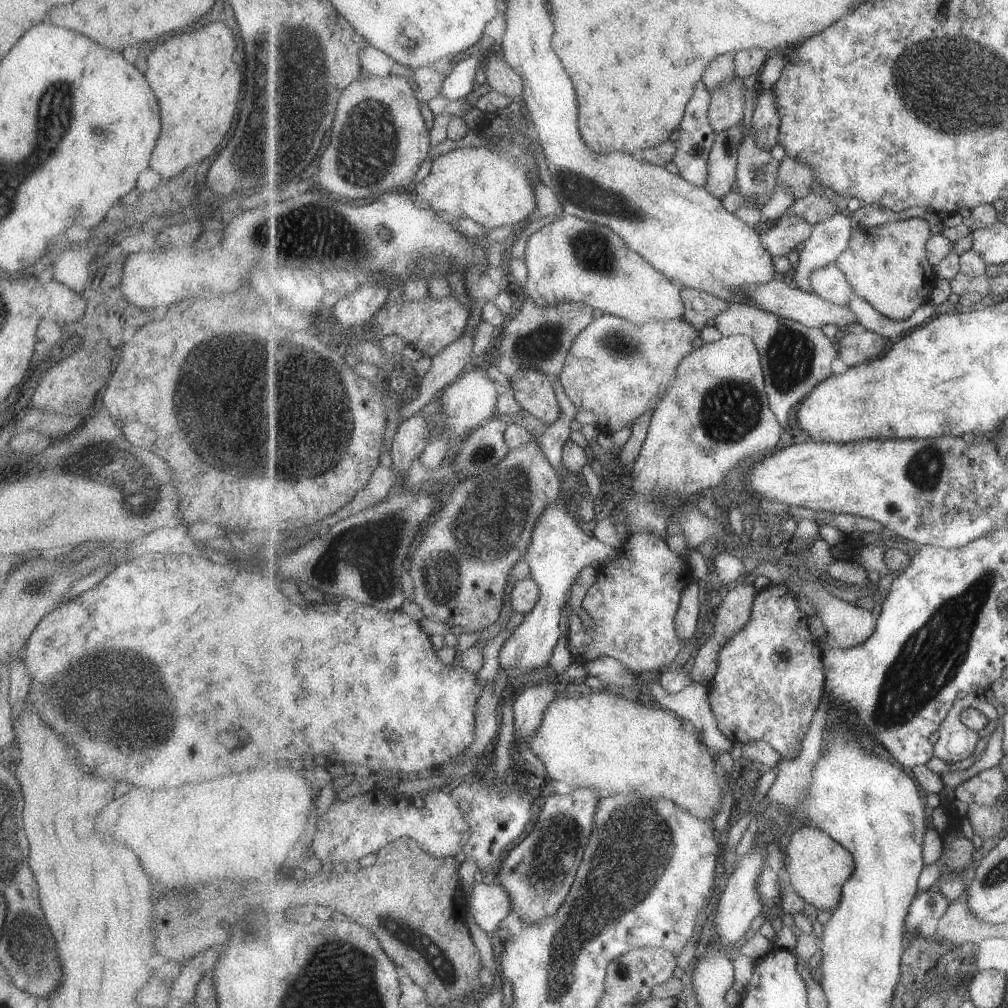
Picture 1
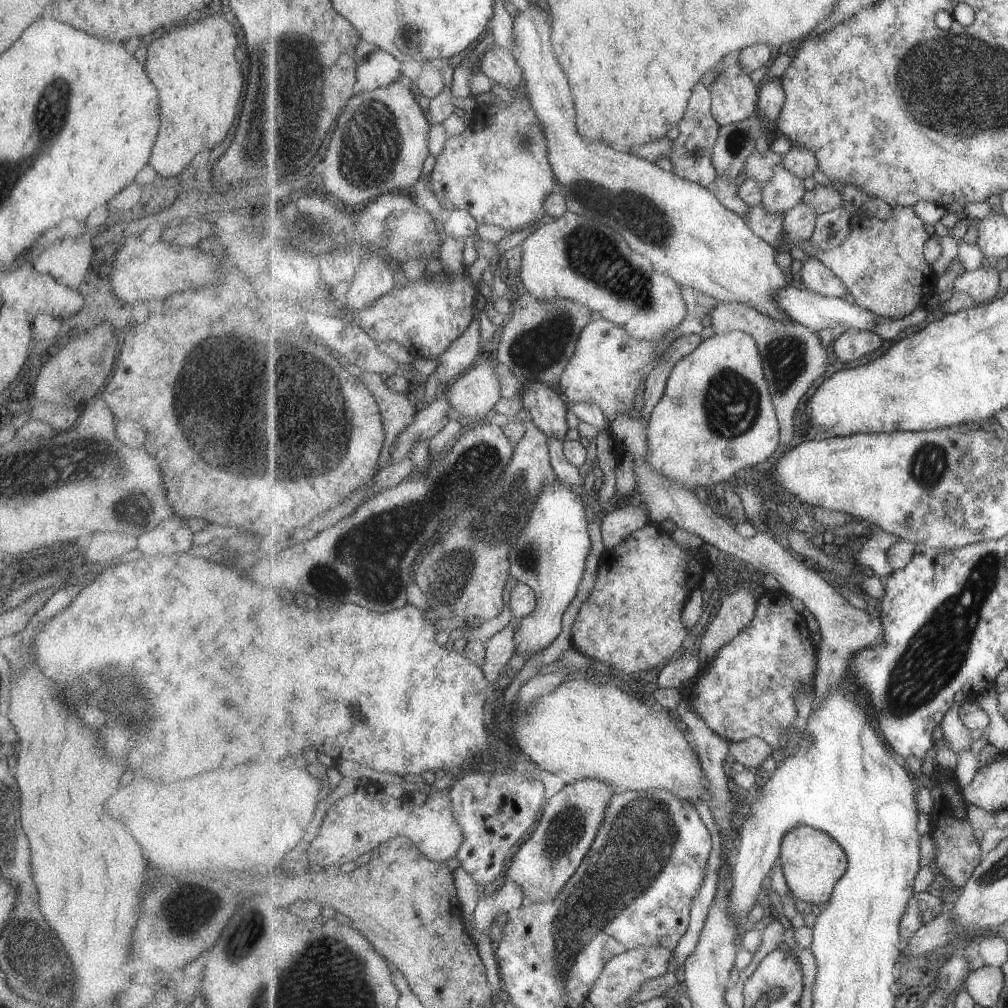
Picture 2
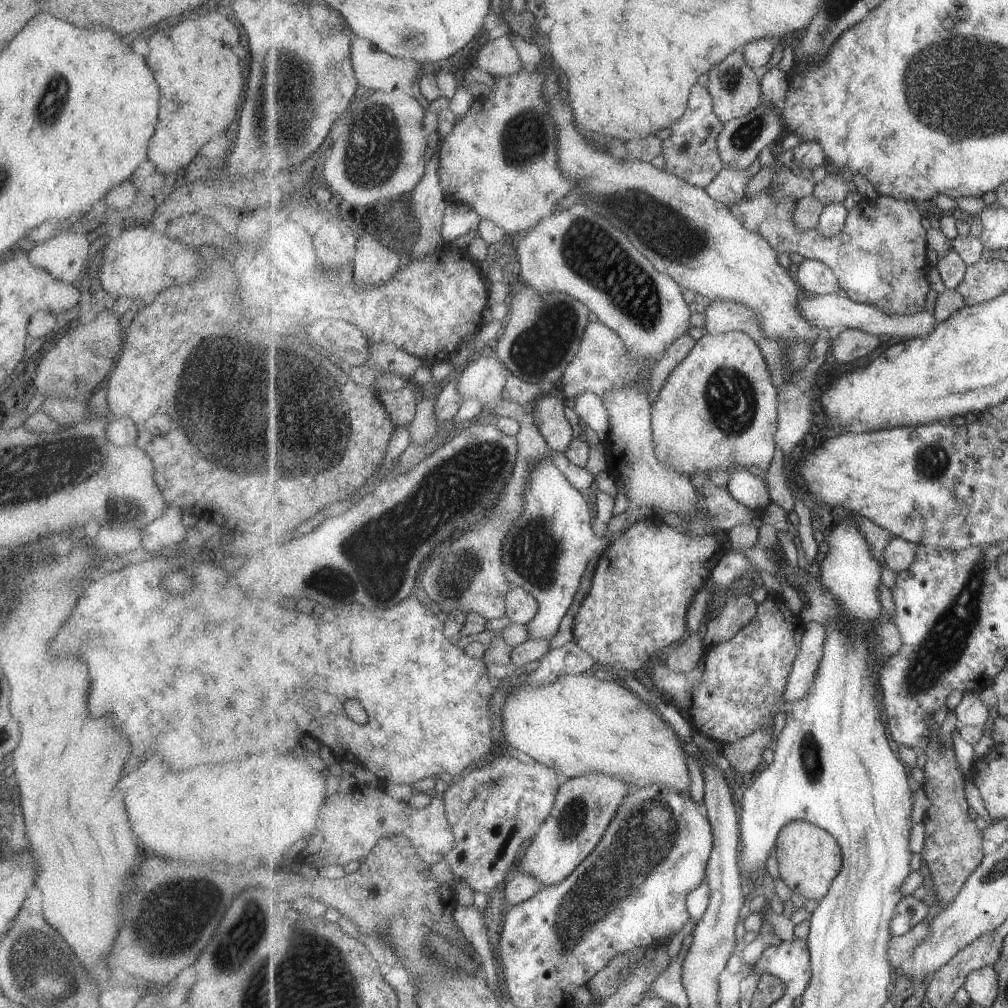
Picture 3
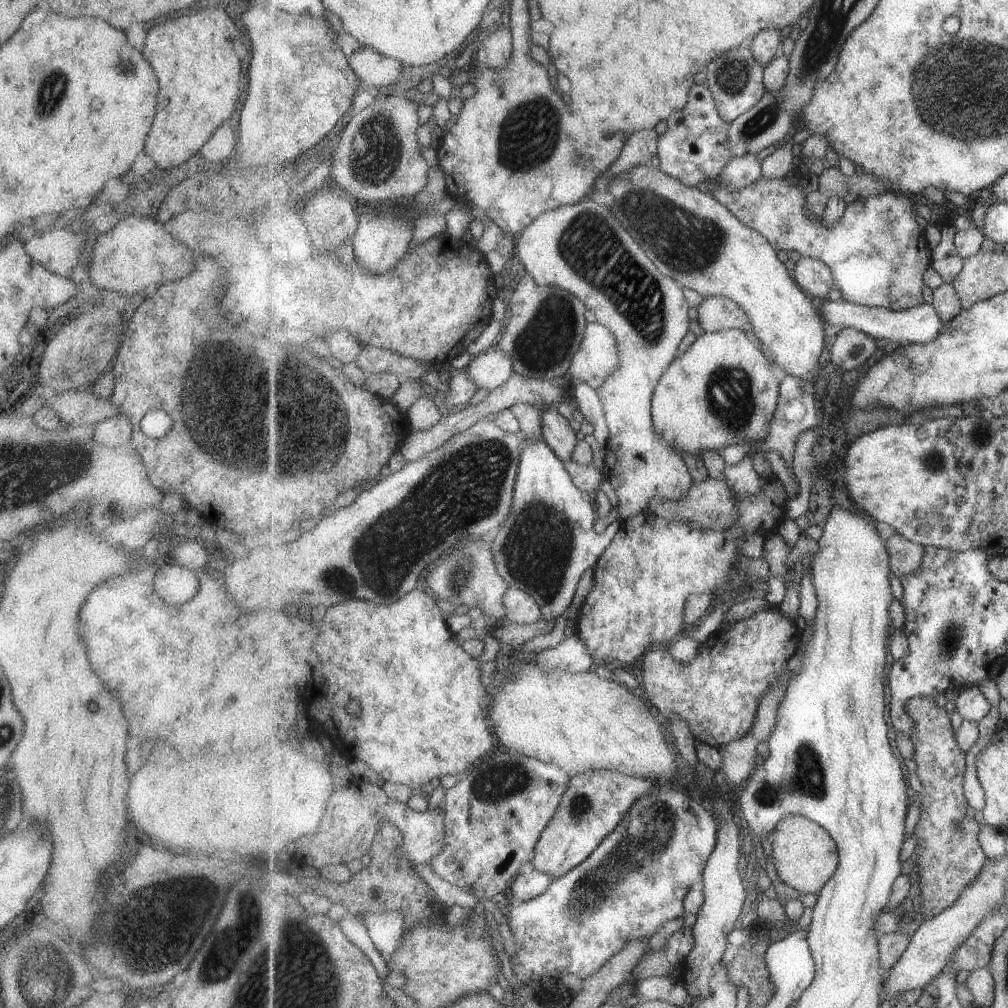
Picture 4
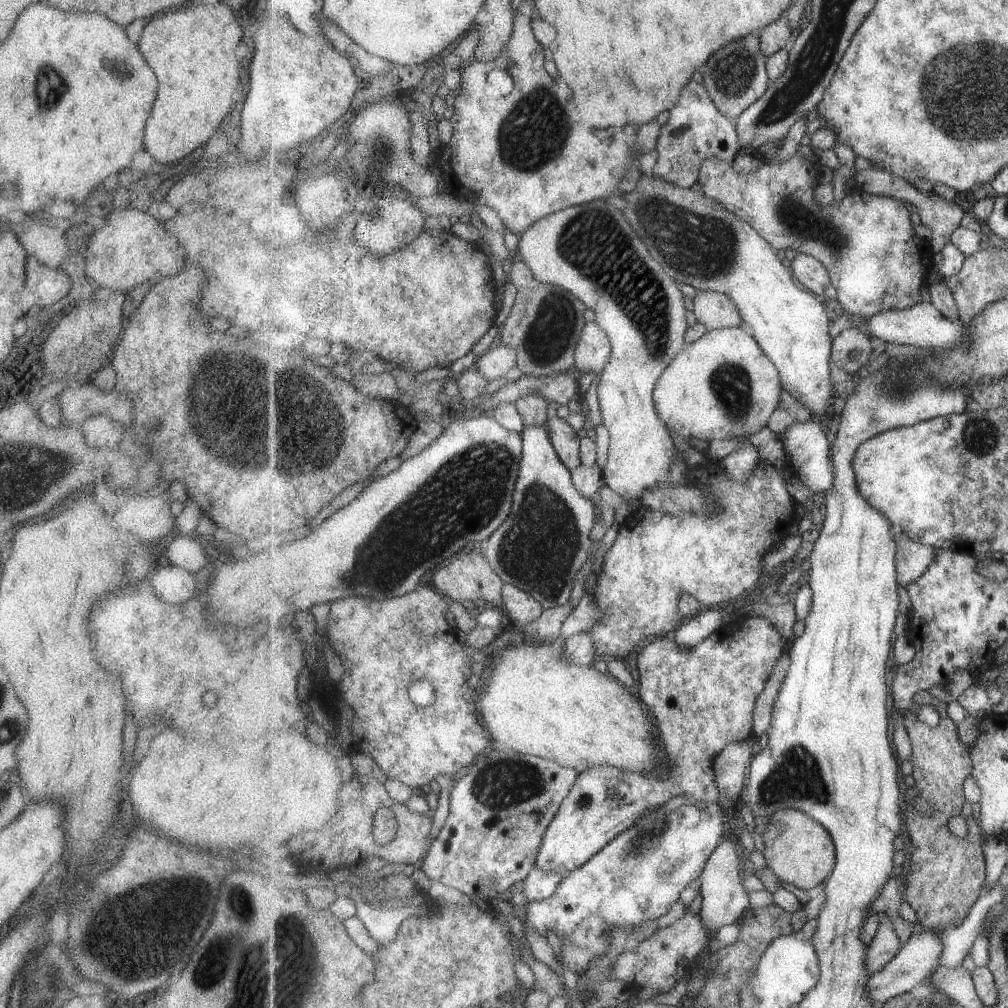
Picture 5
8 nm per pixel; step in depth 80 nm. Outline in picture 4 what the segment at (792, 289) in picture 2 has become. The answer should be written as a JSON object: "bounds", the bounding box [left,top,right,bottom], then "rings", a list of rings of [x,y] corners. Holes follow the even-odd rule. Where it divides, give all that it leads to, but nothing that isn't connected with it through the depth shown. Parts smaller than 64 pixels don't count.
{"bounds":[821,298,946,346],"rings":[[[827,298],[822,304],[821,312],[831,330],[853,327],[875,338],[887,338],[890,346],[907,346],[913,343],[927,344],[927,342],[935,340],[937,336],[942,334],[942,328],[946,323],[939,316],[933,304],[927,303],[902,311],[894,311],[885,307],[858,305],[857,303],[846,301],[843,298],[836,300]]]}

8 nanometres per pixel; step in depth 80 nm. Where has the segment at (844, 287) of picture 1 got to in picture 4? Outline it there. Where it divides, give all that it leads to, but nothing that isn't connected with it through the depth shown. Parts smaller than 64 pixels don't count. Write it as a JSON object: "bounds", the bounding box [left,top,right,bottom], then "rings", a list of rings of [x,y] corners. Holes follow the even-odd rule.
{"bounds":[792,257,835,300],"rings":[[[801,257],[792,273],[801,288],[812,297],[827,300],[831,288],[835,288],[834,272],[822,260]]]}

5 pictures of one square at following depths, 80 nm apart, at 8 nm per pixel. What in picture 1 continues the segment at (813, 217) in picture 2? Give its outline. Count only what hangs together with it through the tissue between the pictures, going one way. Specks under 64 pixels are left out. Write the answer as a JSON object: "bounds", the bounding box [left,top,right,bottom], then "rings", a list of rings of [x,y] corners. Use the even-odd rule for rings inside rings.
{"bounds":[760,214,813,256],"rings":[[[790,214],[777,220],[777,224],[763,231],[760,237],[763,246],[773,256],[787,256],[812,235],[813,227],[807,219]]]}

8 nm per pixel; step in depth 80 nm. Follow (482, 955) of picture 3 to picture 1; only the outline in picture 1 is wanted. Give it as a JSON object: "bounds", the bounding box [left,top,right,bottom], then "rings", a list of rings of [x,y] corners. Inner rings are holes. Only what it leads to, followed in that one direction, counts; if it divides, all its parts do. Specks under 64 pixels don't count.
{"bounds":[468,881,512,934],"rings":[[[473,881],[468,890],[468,908],[475,924],[487,934],[499,929],[499,922],[512,910],[512,898],[503,885]]]}

